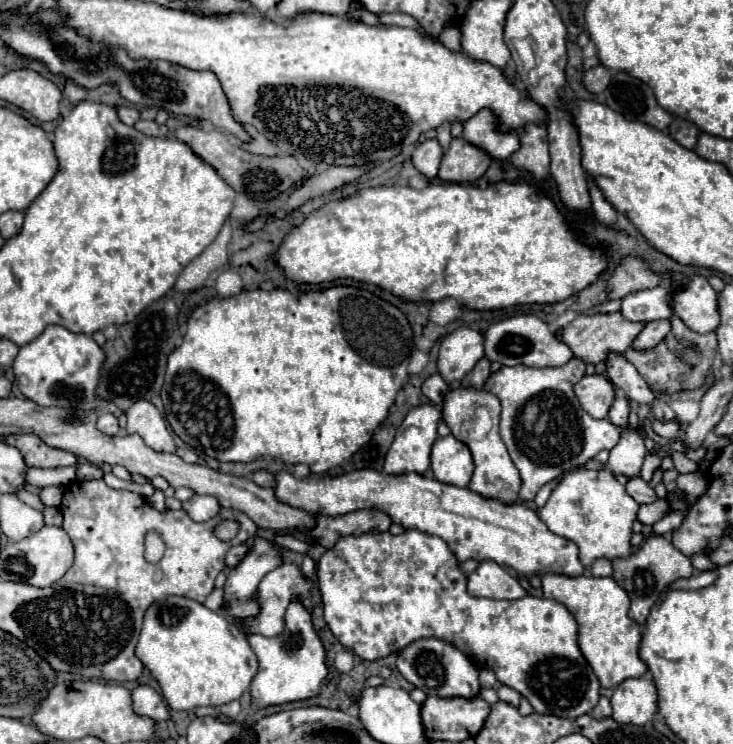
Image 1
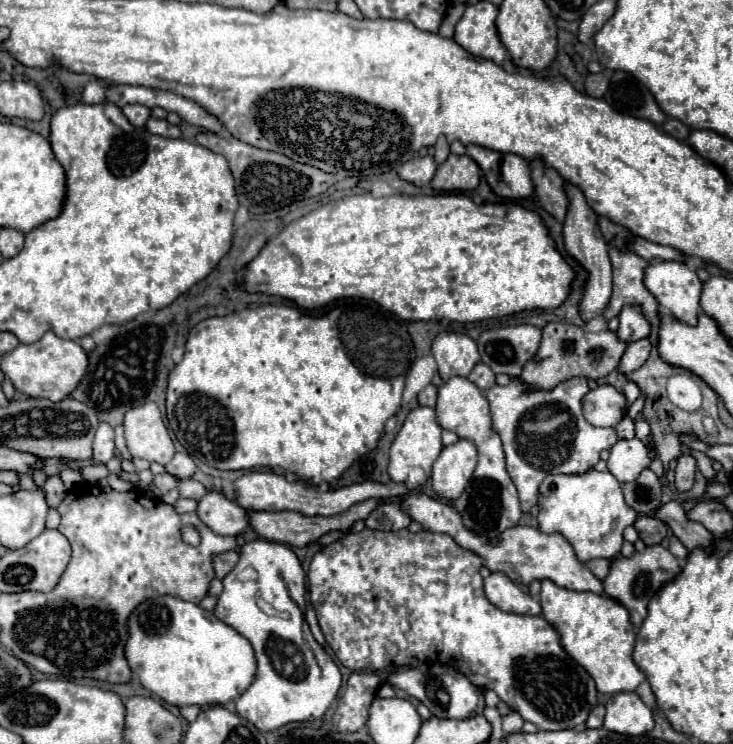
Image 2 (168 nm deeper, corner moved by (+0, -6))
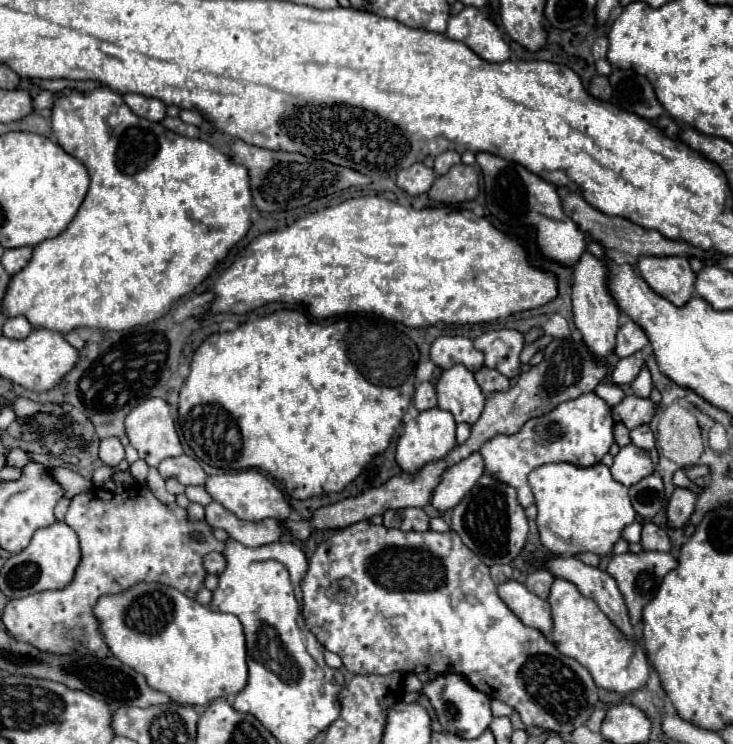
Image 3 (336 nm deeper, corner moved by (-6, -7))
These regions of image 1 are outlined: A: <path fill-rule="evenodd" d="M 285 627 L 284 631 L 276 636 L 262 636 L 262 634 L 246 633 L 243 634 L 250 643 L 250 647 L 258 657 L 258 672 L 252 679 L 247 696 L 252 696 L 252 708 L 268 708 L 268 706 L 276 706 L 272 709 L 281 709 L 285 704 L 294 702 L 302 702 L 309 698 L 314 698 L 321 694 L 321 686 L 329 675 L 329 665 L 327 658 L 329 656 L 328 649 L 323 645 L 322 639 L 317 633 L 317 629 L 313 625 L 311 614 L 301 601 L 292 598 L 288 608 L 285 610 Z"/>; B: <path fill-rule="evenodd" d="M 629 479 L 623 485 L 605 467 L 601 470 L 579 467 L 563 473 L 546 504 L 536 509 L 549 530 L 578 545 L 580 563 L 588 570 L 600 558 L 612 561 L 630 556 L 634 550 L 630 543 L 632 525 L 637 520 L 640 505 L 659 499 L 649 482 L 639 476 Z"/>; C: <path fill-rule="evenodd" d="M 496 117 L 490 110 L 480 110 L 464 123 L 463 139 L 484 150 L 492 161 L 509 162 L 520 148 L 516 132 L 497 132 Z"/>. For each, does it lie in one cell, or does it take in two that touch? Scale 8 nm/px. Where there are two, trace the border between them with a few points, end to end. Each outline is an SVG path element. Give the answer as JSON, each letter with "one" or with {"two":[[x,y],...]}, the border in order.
{"A":"one","B":{"two":[[625,485],[625,489],[641,504]]},"C":"one"}

